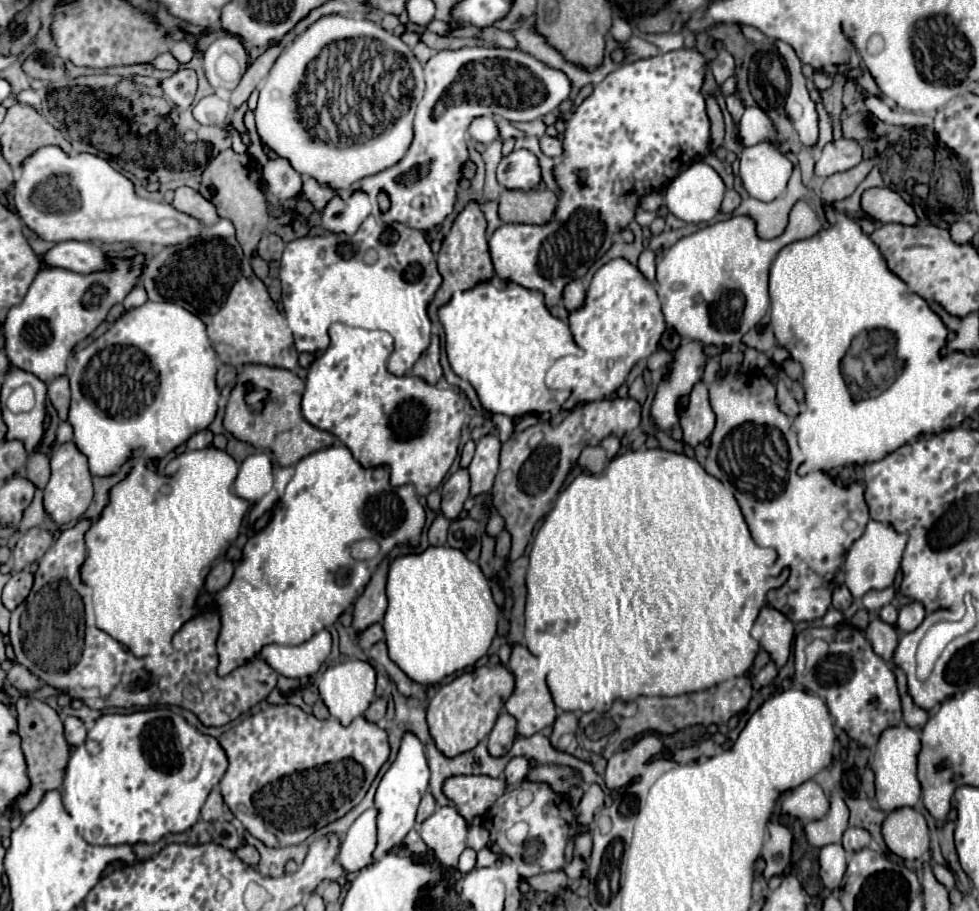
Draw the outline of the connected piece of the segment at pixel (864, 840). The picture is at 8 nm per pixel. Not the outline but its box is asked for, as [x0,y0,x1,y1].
[843,827,871,853]

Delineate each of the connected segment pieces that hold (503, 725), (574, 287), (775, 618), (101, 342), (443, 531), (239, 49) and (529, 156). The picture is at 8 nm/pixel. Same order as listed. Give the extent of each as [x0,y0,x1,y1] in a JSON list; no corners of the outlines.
[[487,711,517,757],[563,279,585,311],[755,607,793,669],[69,301,219,475],[427,515,449,545],[203,33,249,91],[497,149,541,189]]

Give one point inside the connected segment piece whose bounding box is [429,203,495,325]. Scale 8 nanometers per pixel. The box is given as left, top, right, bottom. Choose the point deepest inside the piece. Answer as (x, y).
(464, 261)

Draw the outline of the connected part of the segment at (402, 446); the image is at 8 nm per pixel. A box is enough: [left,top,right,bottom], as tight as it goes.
[301,323,465,497]

